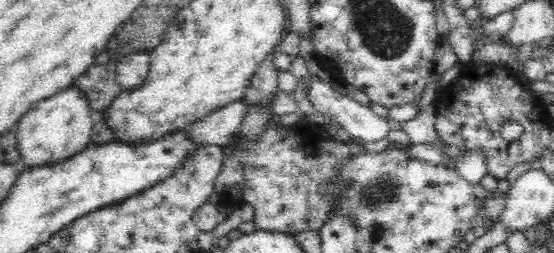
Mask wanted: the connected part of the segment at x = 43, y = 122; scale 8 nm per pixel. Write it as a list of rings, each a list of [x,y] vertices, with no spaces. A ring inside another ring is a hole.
[[[70,85],[50,98],[38,102],[16,124],[16,144],[24,159],[24,166],[55,163],[84,150],[91,141],[95,123],[91,115],[87,94],[78,85]]]

